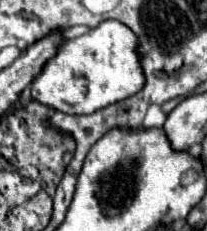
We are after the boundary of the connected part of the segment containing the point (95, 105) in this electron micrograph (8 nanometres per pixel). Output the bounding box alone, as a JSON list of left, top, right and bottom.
[33,20,145,114]

